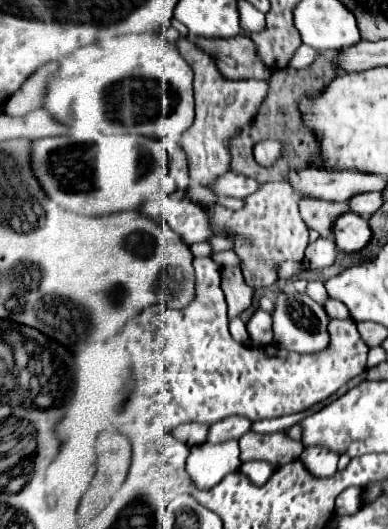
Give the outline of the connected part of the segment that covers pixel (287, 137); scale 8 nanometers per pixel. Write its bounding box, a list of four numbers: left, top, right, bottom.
[229,51,337,183]

